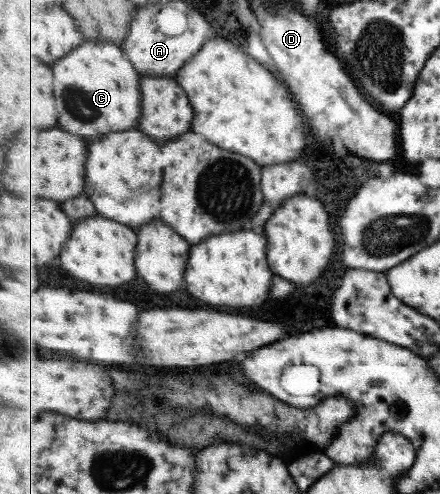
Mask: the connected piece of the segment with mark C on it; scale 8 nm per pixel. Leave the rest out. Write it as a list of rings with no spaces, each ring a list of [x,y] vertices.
[[[85,40],[66,57],[56,61],[53,70],[55,71],[56,107],[60,110],[58,127],[81,135],[90,142],[98,141],[102,135],[138,129],[143,115],[142,74],[127,58],[122,46],[110,41]]]

